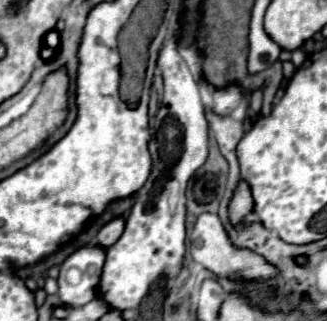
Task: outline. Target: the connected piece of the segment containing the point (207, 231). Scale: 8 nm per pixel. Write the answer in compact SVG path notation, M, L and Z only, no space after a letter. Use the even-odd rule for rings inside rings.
M203 213L197 217L193 233L191 233L191 257L219 277L269 279L275 275L275 267L271 267L269 263L263 263L263 259L259 259L259 255L251 255L251 251L233 247L233 243L229 241L229 237L225 233L221 219L215 213Z

